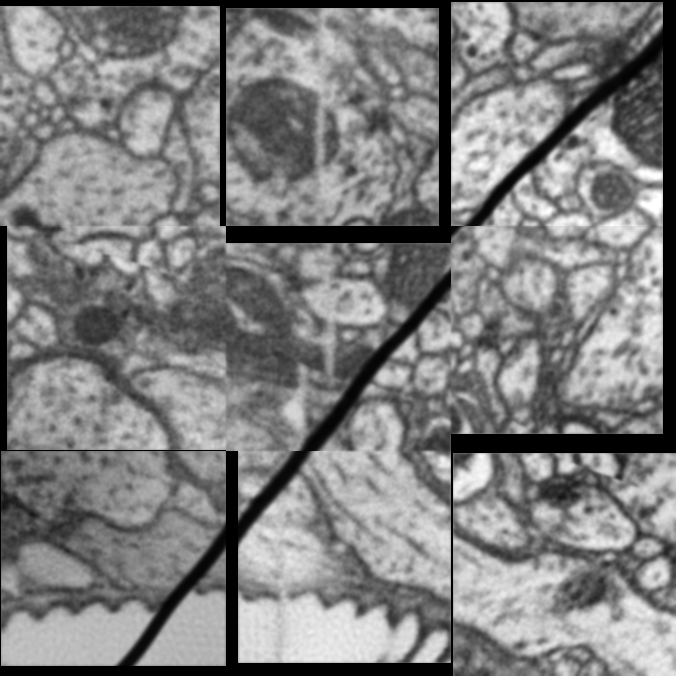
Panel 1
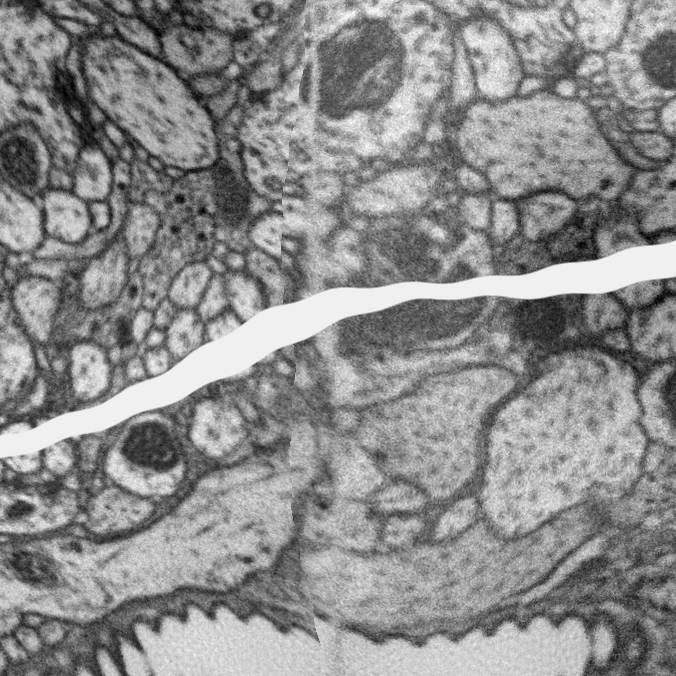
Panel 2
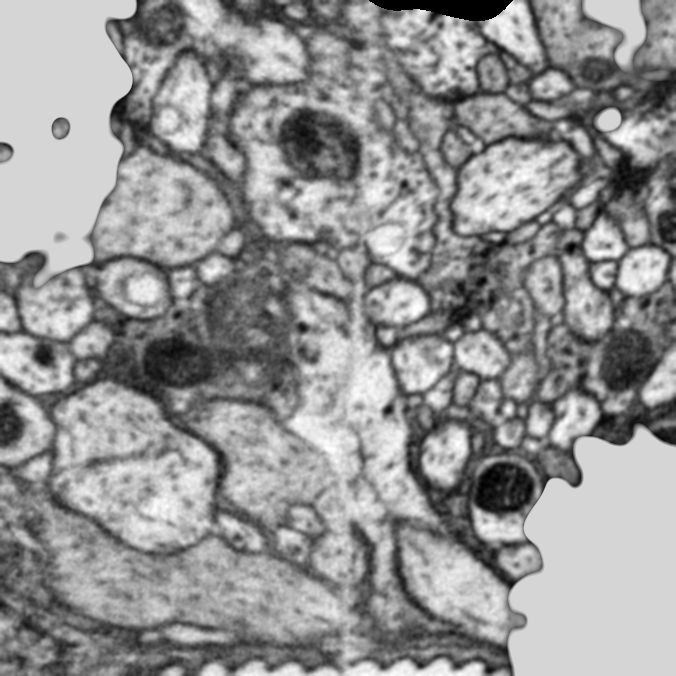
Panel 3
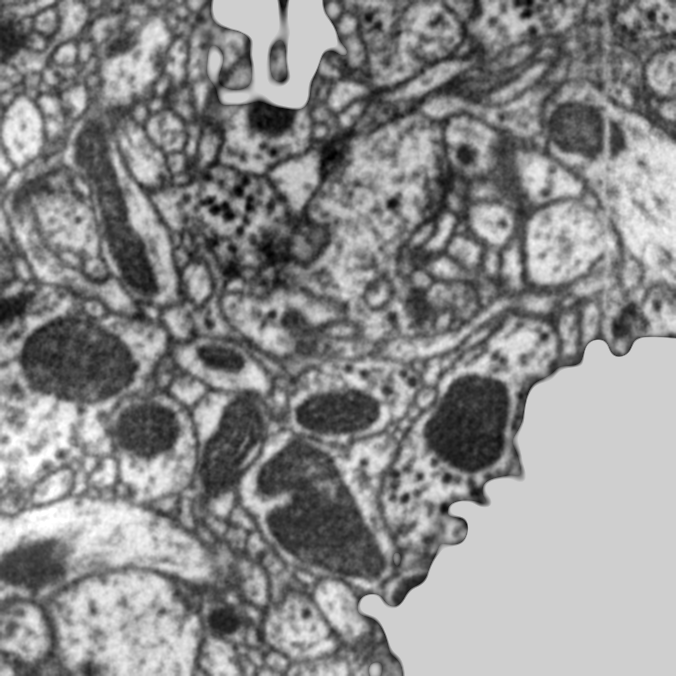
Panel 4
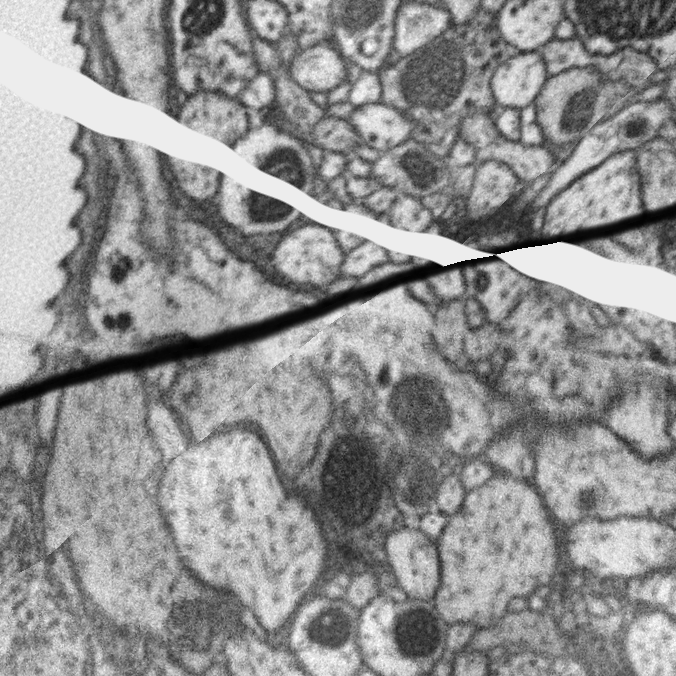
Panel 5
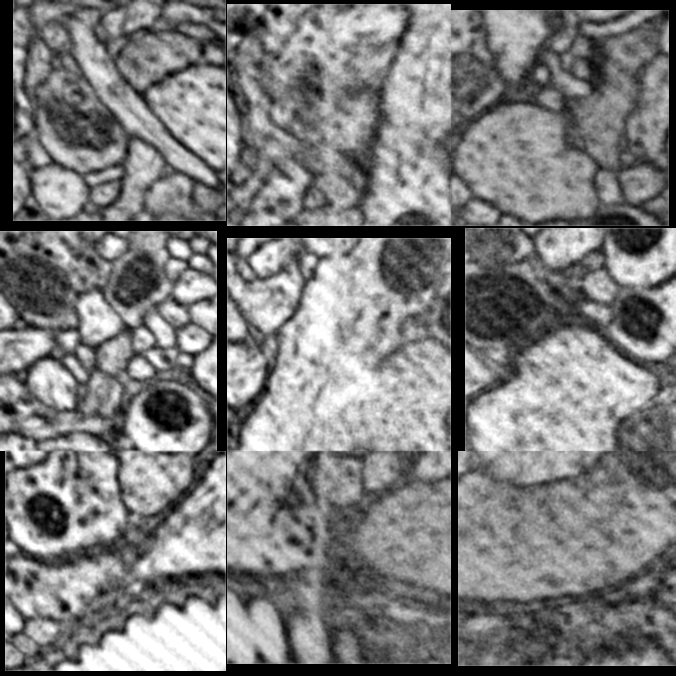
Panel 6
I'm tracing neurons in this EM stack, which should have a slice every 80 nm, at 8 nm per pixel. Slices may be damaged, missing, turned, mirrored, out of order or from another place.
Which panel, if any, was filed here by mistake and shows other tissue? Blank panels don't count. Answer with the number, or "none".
4

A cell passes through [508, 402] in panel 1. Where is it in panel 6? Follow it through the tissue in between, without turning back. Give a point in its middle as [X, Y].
[99, 324]

